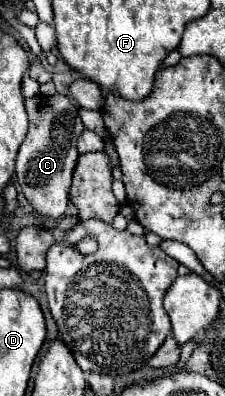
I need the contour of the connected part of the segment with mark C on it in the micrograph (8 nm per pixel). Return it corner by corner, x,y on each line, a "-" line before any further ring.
64,94
54,96
36,96
32,100
24,100
26,112
30,116
30,128
26,140
18,150
16,162
16,178
22,186
26,200
34,206
40,216
46,218
62,218
68,206
68,190
72,182
72,172
78,160
76,140
84,130
82,120
78,118
78,108

